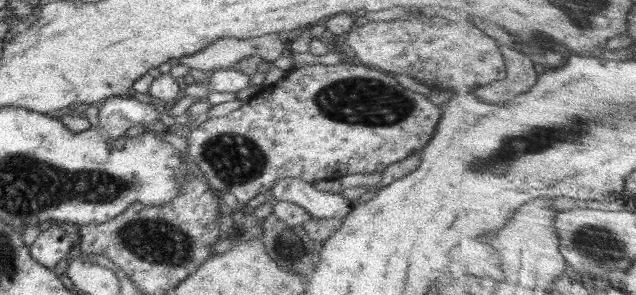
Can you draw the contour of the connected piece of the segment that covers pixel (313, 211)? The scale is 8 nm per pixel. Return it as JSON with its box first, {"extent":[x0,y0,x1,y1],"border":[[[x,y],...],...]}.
{"extent":[269,177,353,219],"border":[[[278,177],[275,185],[269,189],[273,195],[273,202],[290,201],[303,207],[313,218],[343,219],[353,208],[353,202],[340,193],[323,192],[317,190],[312,182],[303,181],[296,177]]]}

